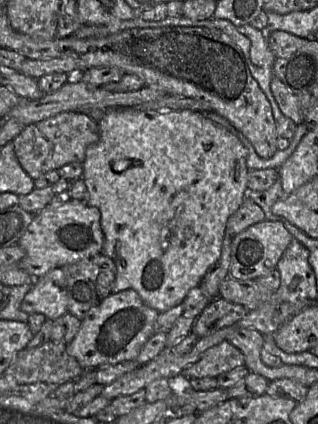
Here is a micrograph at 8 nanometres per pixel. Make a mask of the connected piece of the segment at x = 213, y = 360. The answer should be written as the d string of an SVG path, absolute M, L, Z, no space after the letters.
M224 340L207 349L196 363L183 371L183 374L189 379L217 377L242 366L245 366L243 353L232 343Z

